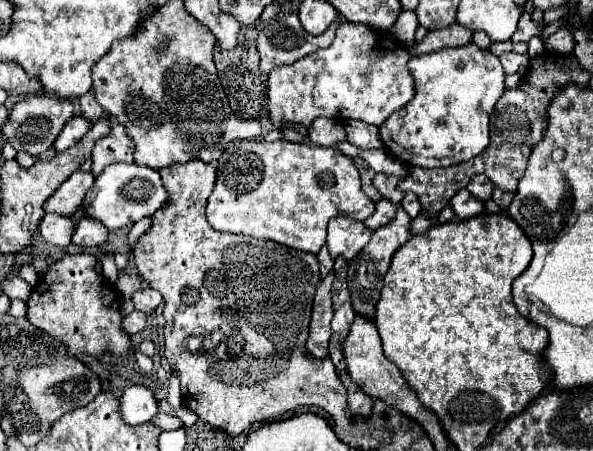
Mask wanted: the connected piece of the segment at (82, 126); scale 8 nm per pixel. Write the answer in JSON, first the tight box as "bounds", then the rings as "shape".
{"bounds":[54,115,92,153],"shape":[[[82,115],[72,117],[72,119],[64,125],[62,133],[58,135],[58,139],[56,139],[56,143],[54,143],[56,153],[66,151],[66,149],[70,149],[72,145],[76,145],[76,143],[82,139],[82,135],[84,135],[90,127],[92,127],[92,125],[90,125]]]}

